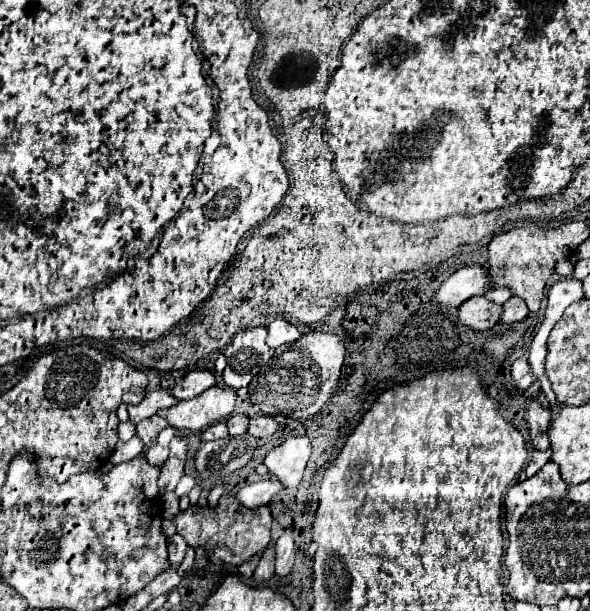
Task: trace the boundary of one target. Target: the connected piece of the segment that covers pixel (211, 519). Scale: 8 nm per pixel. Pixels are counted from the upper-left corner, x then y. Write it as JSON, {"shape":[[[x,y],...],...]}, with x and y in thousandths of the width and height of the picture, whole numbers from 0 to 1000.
{"shape":[[[398,809],[375,812],[368,831],[337,831],[324,828],[314,838],[303,838],[293,848],[300,861],[300,874],[307,874],[320,894],[334,897],[344,894],[354,907],[358,920],[385,920],[395,926],[405,926],[419,920],[432,903],[446,903],[459,887],[459,838],[453,828],[442,828],[436,835],[422,835],[408,828],[398,815]]]}

